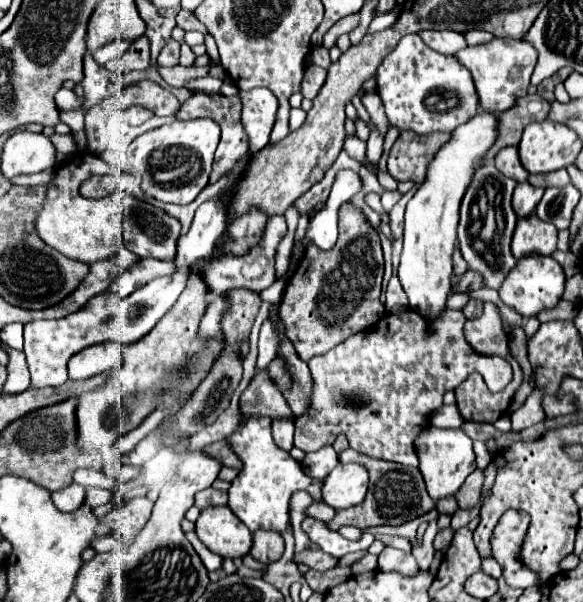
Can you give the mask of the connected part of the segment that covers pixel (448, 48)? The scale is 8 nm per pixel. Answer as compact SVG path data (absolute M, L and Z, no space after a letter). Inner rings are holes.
M422 31L418 35L422 37L422 41L430 49L434 49L438 53L444 53L444 55L454 55L460 49L468 47L468 43L466 43L462 33L452 33L452 31Z

